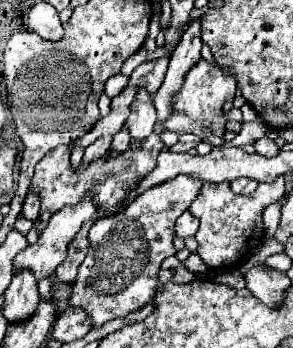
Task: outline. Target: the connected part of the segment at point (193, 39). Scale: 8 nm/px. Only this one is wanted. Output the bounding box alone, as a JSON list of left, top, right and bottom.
[156,17,202,121]

